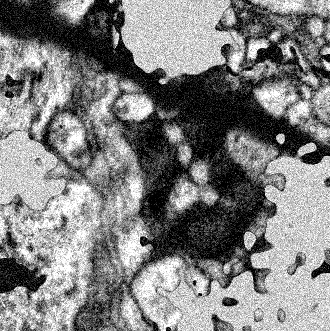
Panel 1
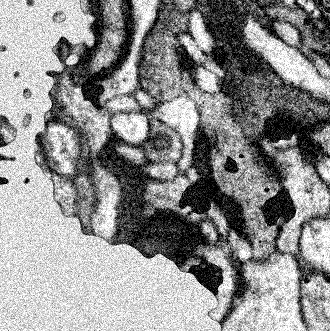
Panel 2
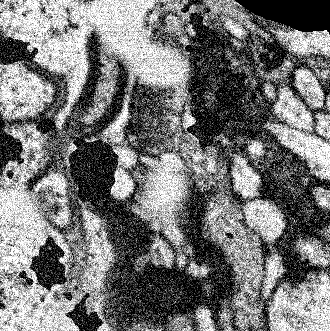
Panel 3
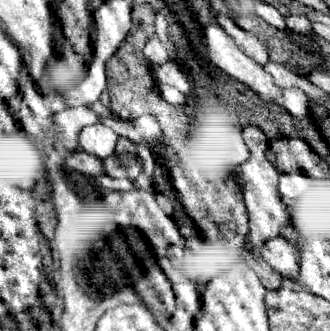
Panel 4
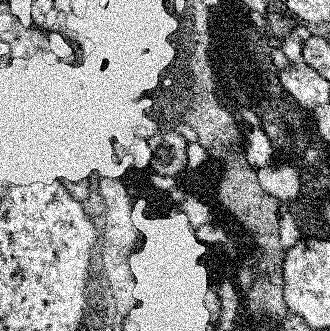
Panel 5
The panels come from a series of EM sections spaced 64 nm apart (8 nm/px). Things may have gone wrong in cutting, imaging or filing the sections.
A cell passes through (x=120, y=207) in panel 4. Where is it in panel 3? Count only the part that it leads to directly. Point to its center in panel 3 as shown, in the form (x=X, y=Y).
(x=163, y=256)

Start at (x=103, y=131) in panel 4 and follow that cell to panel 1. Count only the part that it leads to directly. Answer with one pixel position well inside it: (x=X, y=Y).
(x=137, y=108)

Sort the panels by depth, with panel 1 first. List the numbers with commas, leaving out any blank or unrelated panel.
1, 5, 3, 2, 4

